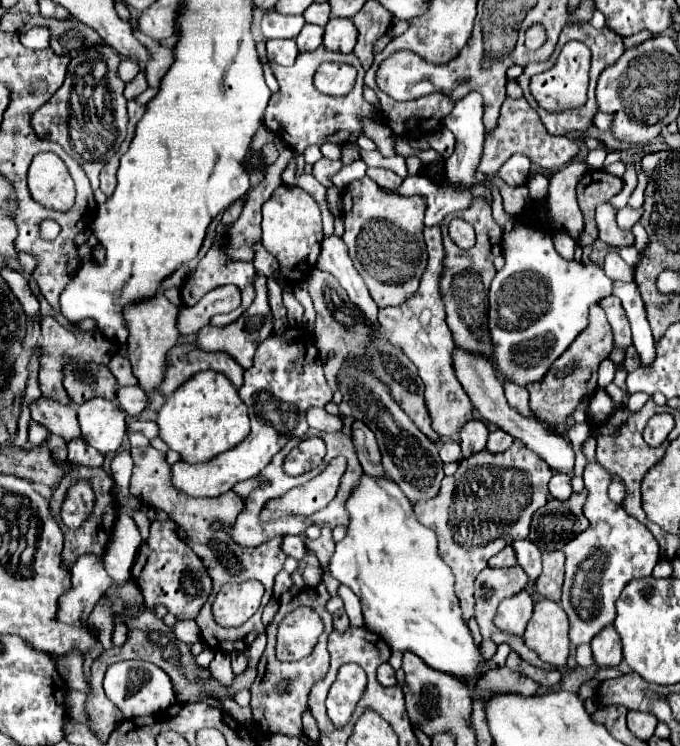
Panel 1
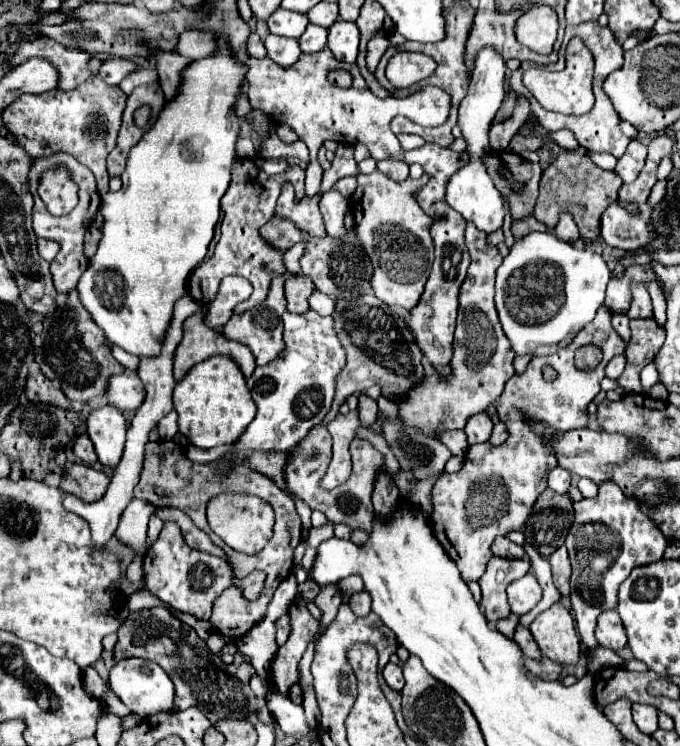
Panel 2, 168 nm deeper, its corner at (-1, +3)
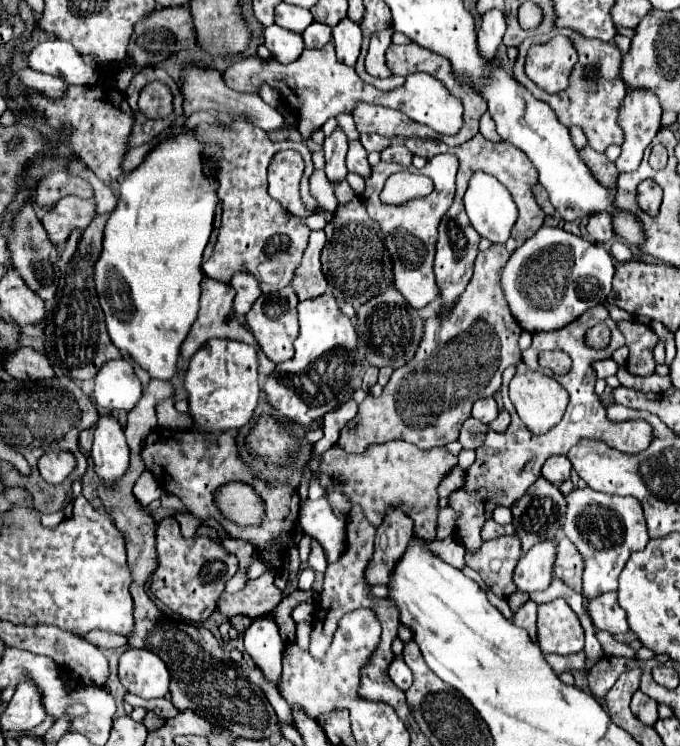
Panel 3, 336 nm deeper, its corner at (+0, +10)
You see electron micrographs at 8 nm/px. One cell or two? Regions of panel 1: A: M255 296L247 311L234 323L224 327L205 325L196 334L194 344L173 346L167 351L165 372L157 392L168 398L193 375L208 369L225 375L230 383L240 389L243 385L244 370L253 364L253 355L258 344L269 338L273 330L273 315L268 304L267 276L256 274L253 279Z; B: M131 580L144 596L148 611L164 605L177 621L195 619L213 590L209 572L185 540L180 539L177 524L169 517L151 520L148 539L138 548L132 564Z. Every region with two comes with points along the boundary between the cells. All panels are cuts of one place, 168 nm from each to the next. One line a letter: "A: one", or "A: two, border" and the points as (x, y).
A: two, border (193, 345), (204, 351), (226, 352), (245, 369)
B: one

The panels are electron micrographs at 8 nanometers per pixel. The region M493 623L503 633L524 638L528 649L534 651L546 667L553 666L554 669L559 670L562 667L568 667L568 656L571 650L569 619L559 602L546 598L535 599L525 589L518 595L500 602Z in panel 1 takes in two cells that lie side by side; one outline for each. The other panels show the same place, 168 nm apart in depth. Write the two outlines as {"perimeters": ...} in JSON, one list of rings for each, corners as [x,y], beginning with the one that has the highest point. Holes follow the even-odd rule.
{"perimeters":[[[[527,590],[500,602],[493,623],[501,632],[523,638],[529,619],[533,614],[535,598]]],[[[536,598],[523,638],[528,649],[534,651],[546,667],[559,670],[568,667],[569,619],[559,602]]]]}

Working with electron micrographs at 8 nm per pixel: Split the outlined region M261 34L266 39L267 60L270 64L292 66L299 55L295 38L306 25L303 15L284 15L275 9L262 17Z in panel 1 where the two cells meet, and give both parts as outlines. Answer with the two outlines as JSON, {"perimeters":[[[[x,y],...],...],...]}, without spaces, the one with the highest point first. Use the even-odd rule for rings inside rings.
{"perimeters":[[[[275,9],[267,10],[261,20],[261,34],[266,40],[295,39],[307,24],[303,15],[284,15]]],[[[295,39],[266,40],[267,60],[270,64],[292,66],[299,55]]]]}

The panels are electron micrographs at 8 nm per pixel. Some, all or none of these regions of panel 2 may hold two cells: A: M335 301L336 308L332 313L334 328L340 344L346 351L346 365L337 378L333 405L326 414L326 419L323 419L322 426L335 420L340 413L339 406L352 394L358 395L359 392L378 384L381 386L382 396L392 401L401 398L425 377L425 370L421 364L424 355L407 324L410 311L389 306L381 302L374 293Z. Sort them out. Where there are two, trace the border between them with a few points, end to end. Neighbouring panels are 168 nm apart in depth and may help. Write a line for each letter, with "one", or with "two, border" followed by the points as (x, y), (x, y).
A: one

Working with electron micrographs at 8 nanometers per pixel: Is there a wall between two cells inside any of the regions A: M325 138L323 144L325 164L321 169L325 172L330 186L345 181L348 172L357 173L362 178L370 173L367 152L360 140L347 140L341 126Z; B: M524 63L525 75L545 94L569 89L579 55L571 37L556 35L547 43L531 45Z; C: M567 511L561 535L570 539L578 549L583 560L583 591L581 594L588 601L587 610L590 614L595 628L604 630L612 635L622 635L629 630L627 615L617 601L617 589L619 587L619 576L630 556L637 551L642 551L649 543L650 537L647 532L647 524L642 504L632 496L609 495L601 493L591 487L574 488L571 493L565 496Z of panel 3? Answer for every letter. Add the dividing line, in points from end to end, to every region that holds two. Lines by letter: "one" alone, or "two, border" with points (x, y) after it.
A: two, border (348, 140), (344, 163), (349, 171)
B: one
C: two, border (616, 592), (604, 592), (600, 596), (589, 600)

